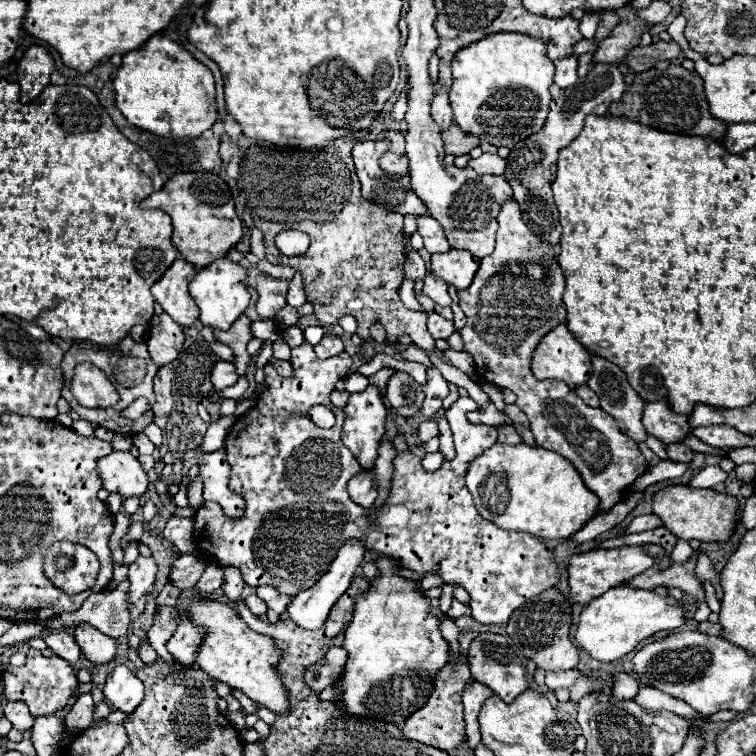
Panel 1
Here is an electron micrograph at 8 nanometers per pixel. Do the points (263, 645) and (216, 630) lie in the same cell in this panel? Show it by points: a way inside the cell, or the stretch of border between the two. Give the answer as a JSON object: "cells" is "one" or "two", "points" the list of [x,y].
{"cells":"one","points":[[254,650]]}

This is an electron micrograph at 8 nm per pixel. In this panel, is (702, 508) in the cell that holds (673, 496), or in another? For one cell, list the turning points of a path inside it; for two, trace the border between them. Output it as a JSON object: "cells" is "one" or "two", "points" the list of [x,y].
{"cells":"one","points":[[702,507]]}

